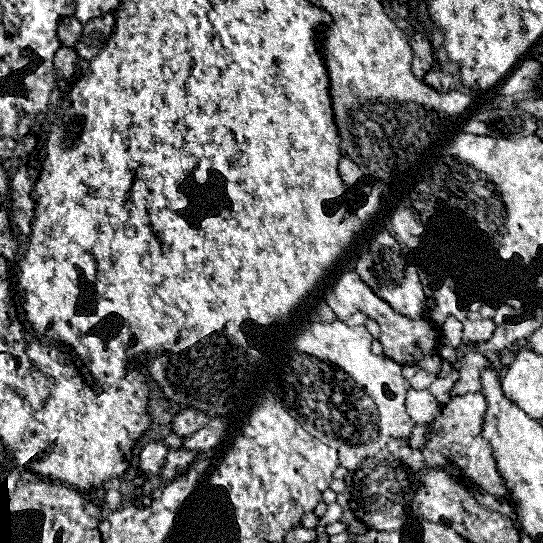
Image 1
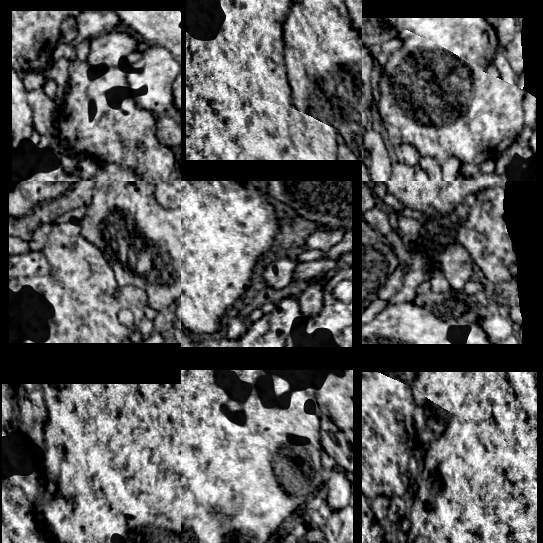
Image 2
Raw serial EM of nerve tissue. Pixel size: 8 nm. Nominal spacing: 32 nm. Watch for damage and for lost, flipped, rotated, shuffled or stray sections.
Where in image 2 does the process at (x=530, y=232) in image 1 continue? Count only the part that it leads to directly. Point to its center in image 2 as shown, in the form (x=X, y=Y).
(x=480, y=124)

